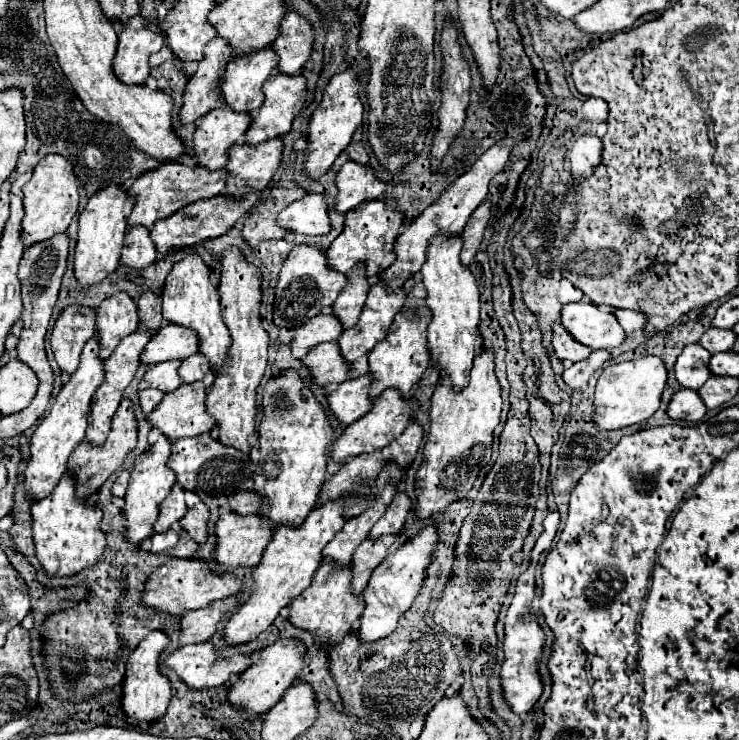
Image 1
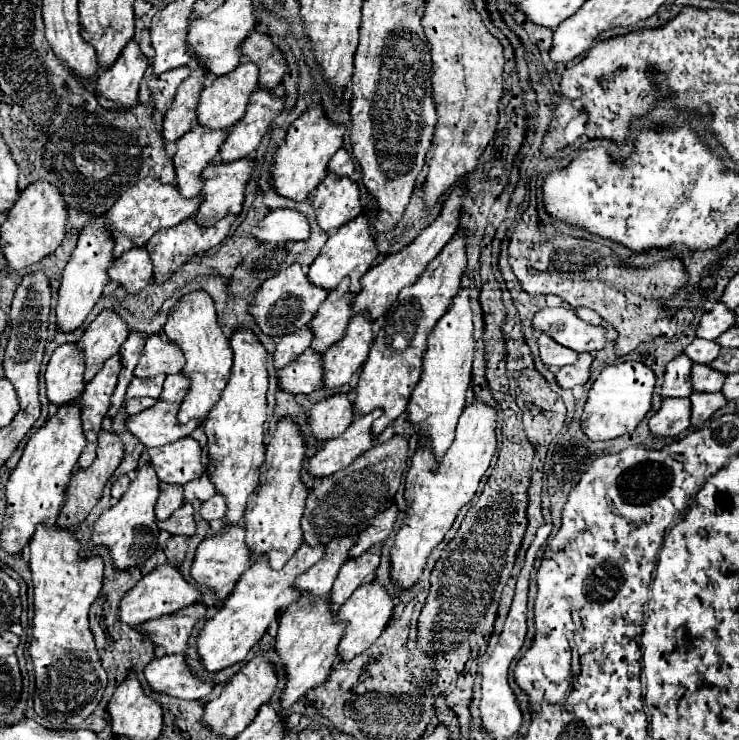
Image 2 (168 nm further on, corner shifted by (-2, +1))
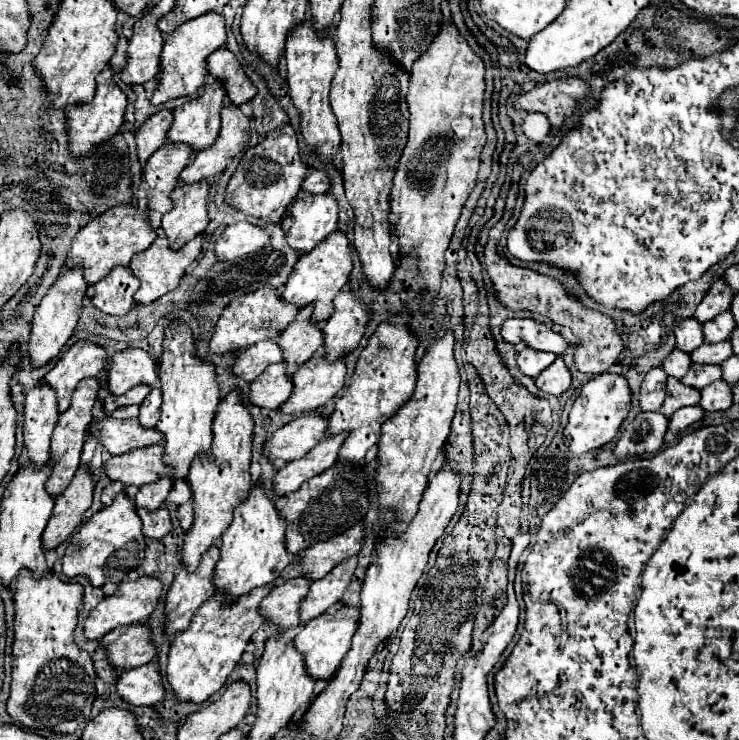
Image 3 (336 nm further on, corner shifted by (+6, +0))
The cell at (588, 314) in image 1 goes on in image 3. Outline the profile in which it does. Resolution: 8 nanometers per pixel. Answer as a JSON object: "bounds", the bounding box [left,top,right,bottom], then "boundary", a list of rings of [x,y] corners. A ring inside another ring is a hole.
{"bounds":[501,319,567,355],"boundary":[[[507,319],[501,327],[501,337],[511,345],[523,343],[531,349],[557,355],[567,349],[567,341],[559,333],[553,333],[547,325],[541,325],[535,319]]]}

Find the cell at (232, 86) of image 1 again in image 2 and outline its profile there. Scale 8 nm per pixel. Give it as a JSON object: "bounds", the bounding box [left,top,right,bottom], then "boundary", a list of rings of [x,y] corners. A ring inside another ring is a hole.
{"bounds":[197,62,259,130],"boundary":[[[241,62],[233,72],[225,76],[217,76],[213,84],[201,92],[201,102],[197,106],[199,124],[213,128],[213,130],[219,130],[219,128],[225,130],[233,126],[235,122],[243,118],[247,104],[249,104],[249,96],[257,88],[259,88],[259,66],[255,66],[253,62]]]}

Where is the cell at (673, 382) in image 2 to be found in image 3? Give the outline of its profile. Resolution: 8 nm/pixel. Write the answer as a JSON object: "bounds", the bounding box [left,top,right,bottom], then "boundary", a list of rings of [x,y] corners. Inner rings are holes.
{"bounds":[639,367,667,411],"boundary":[[[655,367],[645,375],[639,395],[639,405],[643,411],[659,411],[665,399],[665,379],[667,373],[661,367]]]}

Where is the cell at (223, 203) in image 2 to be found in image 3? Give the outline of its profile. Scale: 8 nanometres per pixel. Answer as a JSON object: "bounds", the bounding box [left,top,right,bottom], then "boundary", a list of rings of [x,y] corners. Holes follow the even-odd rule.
{"bounds":[161,181,211,249],"boundary":[[[199,181],[193,185],[179,185],[171,193],[173,209],[163,215],[161,227],[169,247],[179,249],[193,237],[205,231],[207,219],[207,195],[211,185],[207,181]]]}

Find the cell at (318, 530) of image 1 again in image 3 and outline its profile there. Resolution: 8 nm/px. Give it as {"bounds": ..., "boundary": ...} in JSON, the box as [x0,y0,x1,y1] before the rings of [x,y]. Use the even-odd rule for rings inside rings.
{"bounds":[167,585,271,703],"boundary":[[[271,585],[259,587],[231,605],[225,603],[223,595],[213,595],[195,611],[189,627],[173,637],[167,655],[167,681],[177,701],[203,703],[223,687],[229,673],[239,663],[251,635],[265,623],[259,615],[259,603],[269,591]]]}

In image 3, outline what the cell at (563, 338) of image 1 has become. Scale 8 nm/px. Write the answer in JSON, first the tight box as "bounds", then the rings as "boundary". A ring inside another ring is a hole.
{"bounds":[517,347,557,377],"boundary":[[[519,347],[517,351],[517,367],[521,369],[523,375],[527,377],[537,377],[547,365],[551,365],[557,359],[555,353],[543,353],[543,351],[535,351],[529,347]]]}

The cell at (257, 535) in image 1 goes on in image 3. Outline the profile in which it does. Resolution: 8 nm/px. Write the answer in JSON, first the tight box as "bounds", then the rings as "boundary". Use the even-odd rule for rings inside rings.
{"bounds":[165,545,219,639],"boundary":[[[213,545],[209,551],[203,553],[199,567],[195,573],[187,573],[185,569],[179,571],[169,587],[165,597],[165,637],[171,639],[177,631],[185,631],[189,627],[191,617],[195,611],[213,595],[215,587],[211,581],[215,563],[219,559],[219,549]]]}

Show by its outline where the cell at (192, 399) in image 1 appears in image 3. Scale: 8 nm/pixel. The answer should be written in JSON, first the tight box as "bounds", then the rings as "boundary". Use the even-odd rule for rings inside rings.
{"bounds":[87,417,163,455],"boundary":[[[103,417],[101,421],[89,423],[87,431],[89,435],[97,437],[97,441],[109,455],[123,455],[127,451],[143,449],[163,441],[163,435],[159,435],[159,431],[141,427],[137,419]]]}

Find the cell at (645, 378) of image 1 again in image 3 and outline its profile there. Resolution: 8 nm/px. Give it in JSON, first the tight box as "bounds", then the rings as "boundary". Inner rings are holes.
{"bounds":[563,375,631,455],"boundary":[[[597,375],[593,377],[579,393],[575,399],[571,411],[569,411],[569,423],[563,429],[563,441],[569,447],[573,455],[583,455],[589,453],[597,447],[607,445],[619,431],[621,421],[627,417],[631,407],[631,391],[629,383],[621,375]]]}

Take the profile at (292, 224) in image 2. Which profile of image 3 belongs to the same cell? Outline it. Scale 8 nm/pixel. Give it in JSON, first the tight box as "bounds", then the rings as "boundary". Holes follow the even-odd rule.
{"bounds":[215,221,269,261],"boundary":[[[239,221],[233,225],[227,225],[223,233],[219,233],[215,241],[215,257],[219,261],[231,261],[243,255],[249,255],[253,251],[259,251],[269,241],[267,231],[247,223]]]}

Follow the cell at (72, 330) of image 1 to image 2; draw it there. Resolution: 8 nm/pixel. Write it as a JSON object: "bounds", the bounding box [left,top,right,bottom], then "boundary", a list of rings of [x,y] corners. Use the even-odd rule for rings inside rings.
{"bounds":[45,342,83,406],"boundary":[[[77,342],[61,344],[53,352],[45,370],[45,382],[49,402],[57,406],[69,404],[83,392],[83,354],[79,354]]]}

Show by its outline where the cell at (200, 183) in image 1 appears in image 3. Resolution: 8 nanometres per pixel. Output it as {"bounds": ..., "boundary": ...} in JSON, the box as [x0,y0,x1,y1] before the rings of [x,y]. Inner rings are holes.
{"bounds":[65,205,157,285],"boundary":[[[117,205],[111,211],[105,211],[95,221],[89,221],[73,239],[71,249],[67,251],[65,267],[83,267],[83,277],[87,285],[101,281],[113,267],[129,265],[131,257],[139,251],[145,251],[157,237],[157,231],[149,223],[149,215],[139,207]]]}

